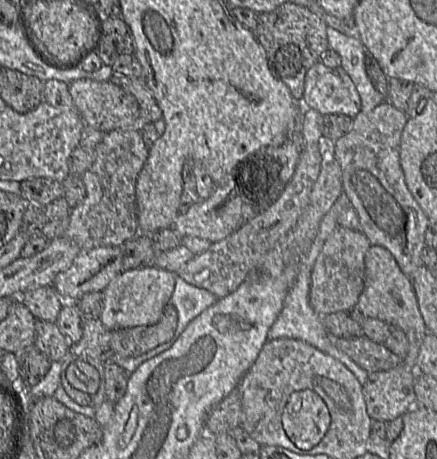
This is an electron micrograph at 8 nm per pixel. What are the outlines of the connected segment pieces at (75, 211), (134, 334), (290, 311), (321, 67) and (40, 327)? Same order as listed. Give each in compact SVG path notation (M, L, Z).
M119 129L104 132L94 150L94 163L81 176L86 196L71 209L70 222L63 235L75 241L80 251L109 245L122 246L139 234L136 181L148 158L149 147L138 129Z
M169 302L158 323L111 331L111 348L114 354L122 357L139 356L170 341L174 336L177 323L178 312Z
M342 193L340 198L333 204L331 209L323 217L314 241L300 261L299 271L296 279L285 297L283 308L280 314L268 331L267 339L268 341L278 338L291 338L302 340L342 362L351 372L353 372L359 382L364 385L368 379L369 372L361 368L344 352L340 351L331 343L328 338L327 330L323 323L323 316L317 314L309 302L311 272L313 266L319 253L321 252L325 241L331 235L333 230L338 226L338 216L346 205L349 205L348 198Z
M321 61L306 73L302 103L322 115L343 114L354 118L361 111L360 95L350 76L341 66L329 68Z
M36 319L35 346L50 361L62 361L70 352L70 344L55 322Z

